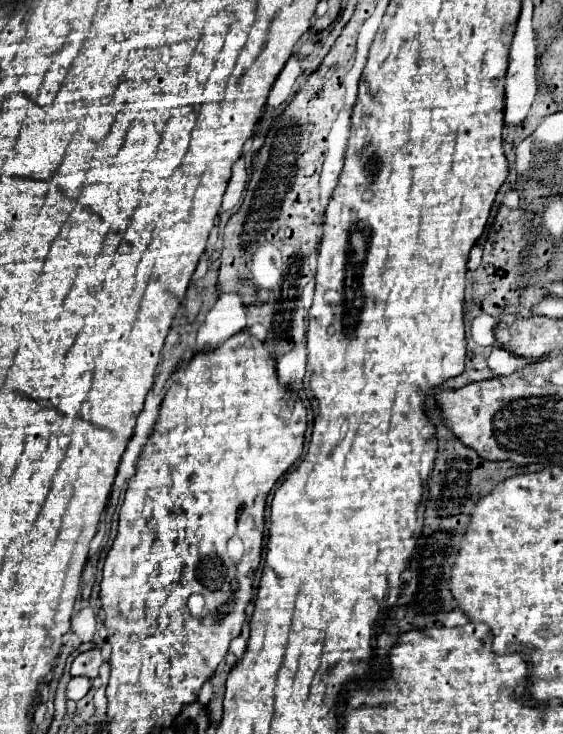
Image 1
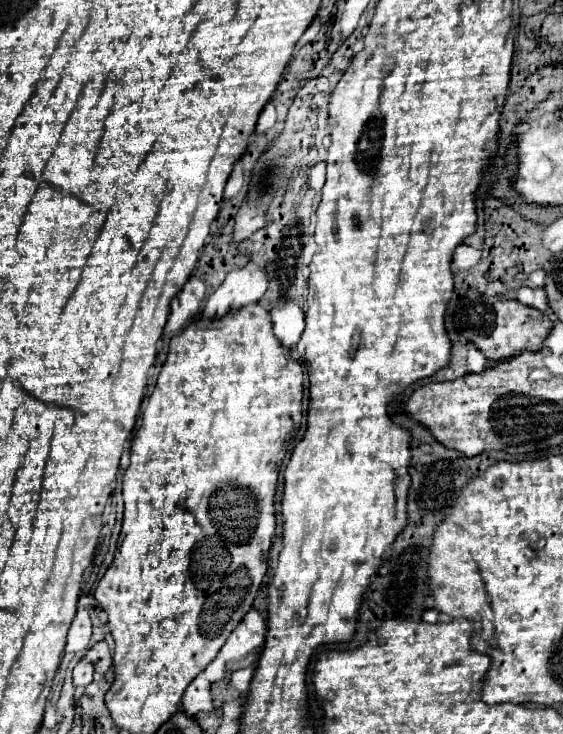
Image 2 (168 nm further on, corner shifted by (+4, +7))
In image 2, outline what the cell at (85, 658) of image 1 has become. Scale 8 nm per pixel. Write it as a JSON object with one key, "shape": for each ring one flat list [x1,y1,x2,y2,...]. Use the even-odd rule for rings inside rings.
{"shape":[[106,641,96,643,92,649,86,651,86,655,82,659,88,659,90,663,94,663,96,673,100,673,100,675,104,675,110,669,110,665,112,665,112,653,110,653]]}

